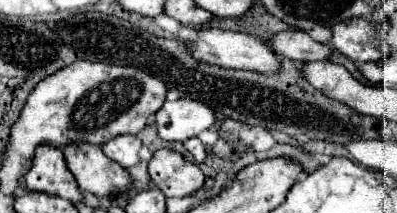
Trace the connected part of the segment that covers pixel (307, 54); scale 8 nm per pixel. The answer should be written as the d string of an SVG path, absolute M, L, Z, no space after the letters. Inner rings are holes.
M286 30L278 32L268 40L270 46L274 46L274 52L278 56L298 60L298 62L310 62L310 60L326 60L330 56L330 48L326 44L314 42L306 32L302 30Z

